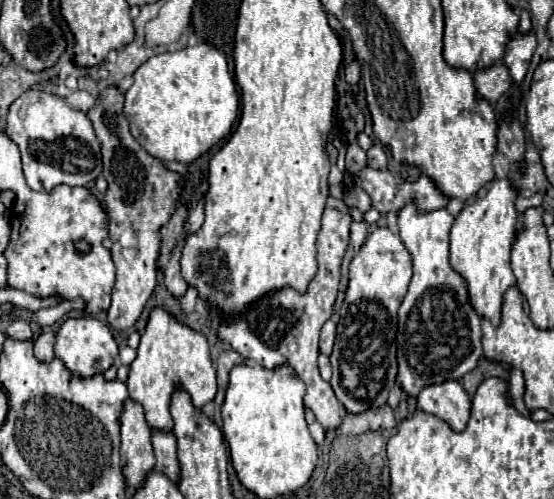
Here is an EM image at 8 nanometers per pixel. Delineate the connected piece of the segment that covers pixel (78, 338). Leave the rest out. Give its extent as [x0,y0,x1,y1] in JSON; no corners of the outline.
[54,316,118,376]

